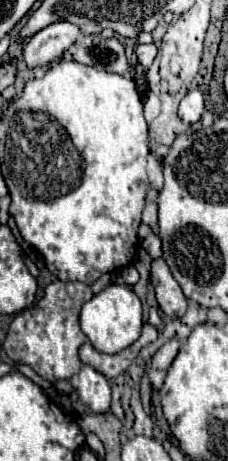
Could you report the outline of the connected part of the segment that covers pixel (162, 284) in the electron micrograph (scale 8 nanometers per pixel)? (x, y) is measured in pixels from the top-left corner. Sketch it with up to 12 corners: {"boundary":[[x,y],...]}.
{"boundary":[[163,258],[151,262],[151,284],[169,318],[187,310],[183,296]]}

